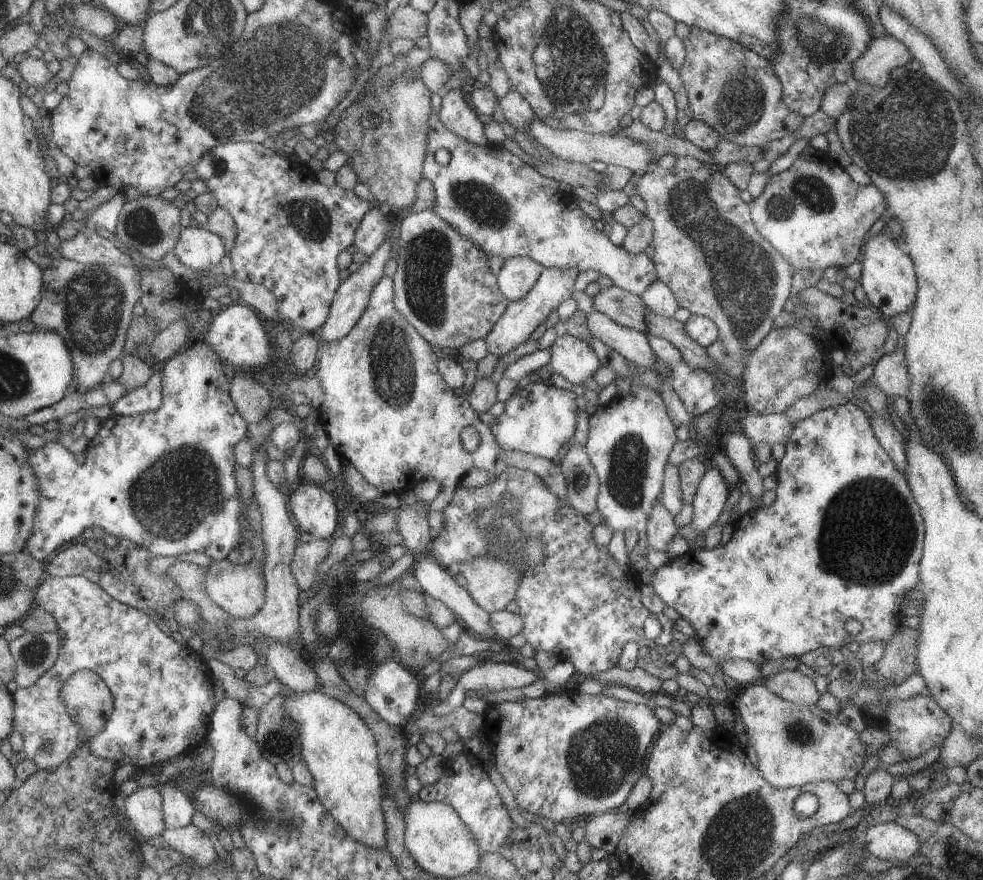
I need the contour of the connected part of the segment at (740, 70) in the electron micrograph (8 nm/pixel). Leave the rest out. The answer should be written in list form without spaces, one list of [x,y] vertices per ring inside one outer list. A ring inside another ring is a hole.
[[[691,27],[690,33],[683,38],[685,46],[684,66],[679,70],[685,86],[693,118],[704,121],[721,136],[722,140],[740,146],[764,146],[770,141],[794,132],[803,118],[792,112],[783,101],[783,88],[772,63],[753,50],[744,48],[735,40],[718,36],[716,33]]]

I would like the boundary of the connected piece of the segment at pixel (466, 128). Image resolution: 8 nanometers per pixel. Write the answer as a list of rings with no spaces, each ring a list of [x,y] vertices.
[[[461,88],[446,91],[442,97],[439,117],[447,129],[458,136],[472,141],[474,144],[485,145],[488,140],[484,135],[484,123],[474,107],[468,104]]]

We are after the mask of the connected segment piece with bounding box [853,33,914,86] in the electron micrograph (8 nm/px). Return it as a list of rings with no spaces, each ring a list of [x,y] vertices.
[[[886,33],[883,37],[874,37],[868,50],[853,64],[853,78],[882,86],[887,83],[891,68],[905,67],[913,59],[900,39]]]

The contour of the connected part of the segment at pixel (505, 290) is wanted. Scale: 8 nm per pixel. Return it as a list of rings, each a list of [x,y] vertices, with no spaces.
[[[512,257],[504,261],[497,276],[500,292],[510,301],[526,296],[545,266],[530,257]]]

